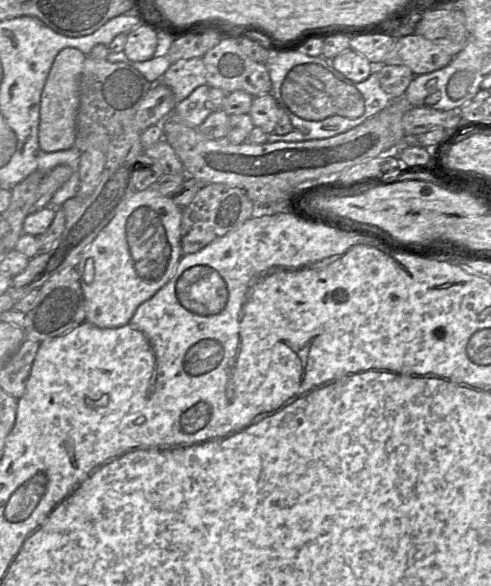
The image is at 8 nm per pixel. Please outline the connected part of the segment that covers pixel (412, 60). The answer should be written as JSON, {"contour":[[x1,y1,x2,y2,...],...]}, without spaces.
{"contour":[[413,33,396,39,384,64,404,65,415,75,422,75,447,66,454,57,432,41]]}

